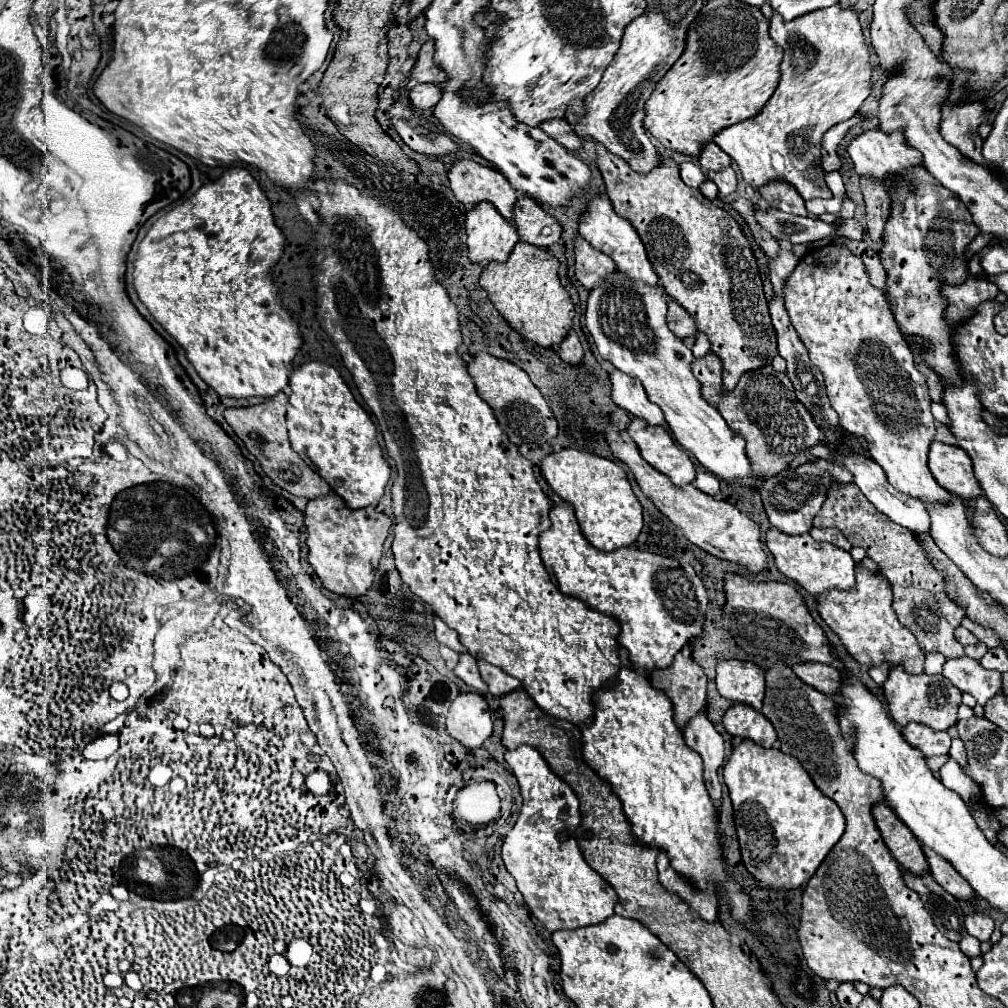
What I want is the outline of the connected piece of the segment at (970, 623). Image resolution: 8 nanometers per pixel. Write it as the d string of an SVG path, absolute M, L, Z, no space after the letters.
M964 617L961 625L963 625L965 629L969 629L973 635L977 635L977 639L979 639L981 643L985 643L989 649L1001 646L1001 641L997 638L994 632L991 631L991 629L979 627L977 621L973 621L973 619L969 619L969 617Z

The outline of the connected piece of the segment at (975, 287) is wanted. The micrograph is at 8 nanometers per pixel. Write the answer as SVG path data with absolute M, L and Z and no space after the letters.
M969 277L963 285L959 287L943 287L943 295L949 299L949 307L945 311L947 323L953 327L957 323L963 323L977 305L983 301L993 299L999 293L995 285L991 285L985 277Z

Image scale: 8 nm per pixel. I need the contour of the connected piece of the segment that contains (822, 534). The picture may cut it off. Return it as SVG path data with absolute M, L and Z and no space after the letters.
M813 527L813 529L809 531L809 535L811 535L813 539L817 539L817 541L829 541L829 543L833 543L833 545L839 547L839 549L851 551L851 543L843 537L843 533L841 533L839 529L819 529L819 527Z

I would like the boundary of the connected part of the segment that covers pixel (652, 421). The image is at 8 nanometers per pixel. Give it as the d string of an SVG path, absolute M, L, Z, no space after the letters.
M611 369L609 379L611 379L611 399L617 407L629 411L635 417L647 419L649 425L665 425L661 409L647 399L643 385L639 385L639 379L629 377L619 369Z

